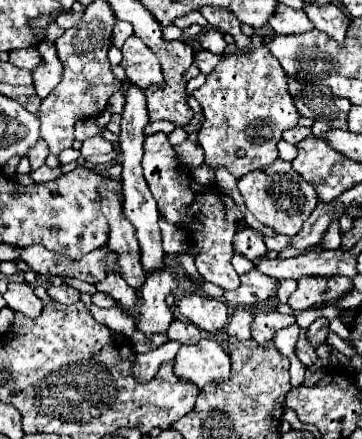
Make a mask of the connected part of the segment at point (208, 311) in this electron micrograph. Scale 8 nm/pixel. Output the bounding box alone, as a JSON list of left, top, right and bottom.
[179,295,229,333]

